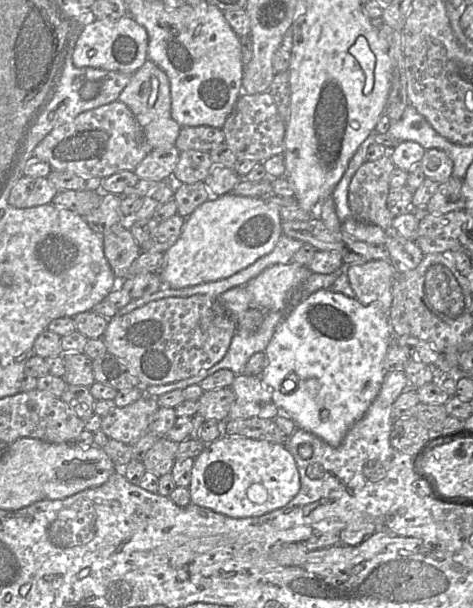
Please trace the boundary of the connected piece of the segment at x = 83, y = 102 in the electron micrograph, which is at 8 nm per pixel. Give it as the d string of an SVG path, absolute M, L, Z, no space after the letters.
M70 38L66 45L63 67L54 88L52 98L37 122L31 129L28 143L24 143L23 152L18 161L27 162L33 155L35 147L56 127L72 121L80 113L118 100L132 74L108 71L92 67L77 68L72 62L75 39Z

